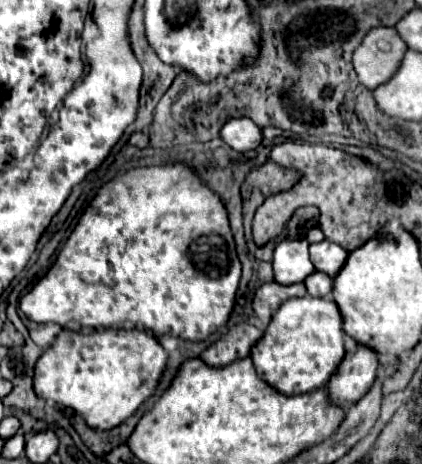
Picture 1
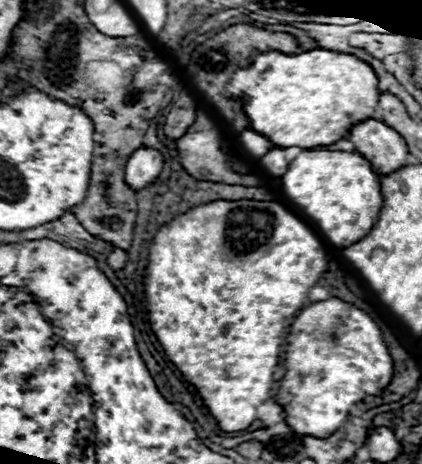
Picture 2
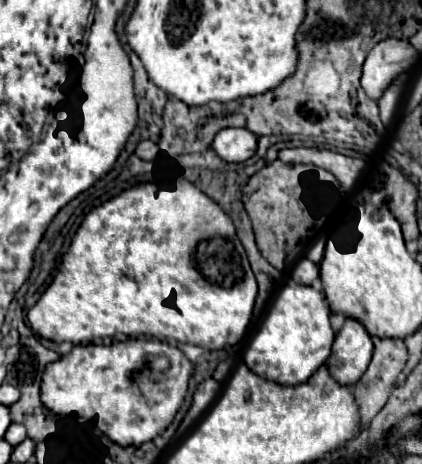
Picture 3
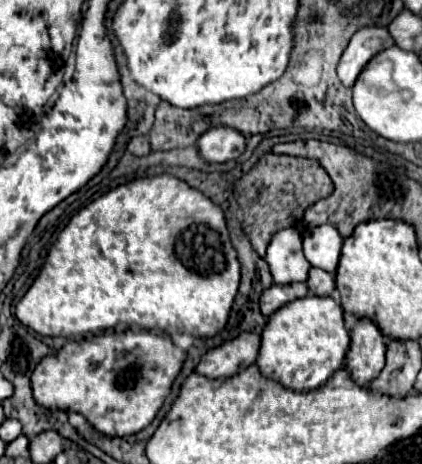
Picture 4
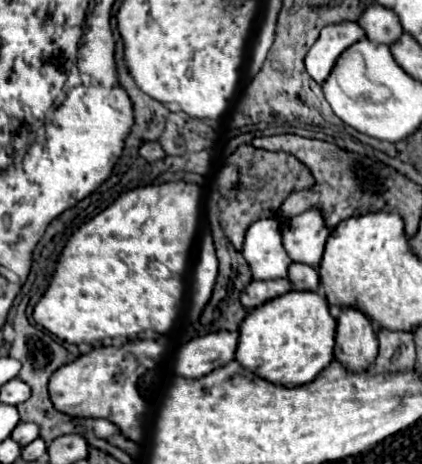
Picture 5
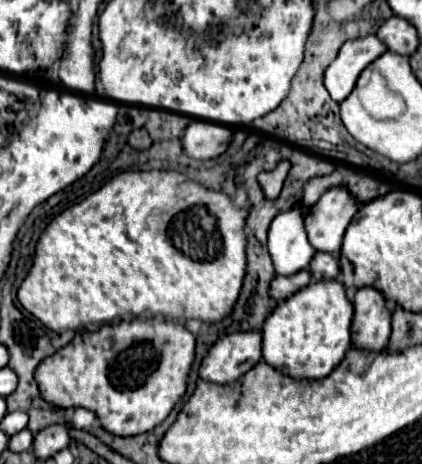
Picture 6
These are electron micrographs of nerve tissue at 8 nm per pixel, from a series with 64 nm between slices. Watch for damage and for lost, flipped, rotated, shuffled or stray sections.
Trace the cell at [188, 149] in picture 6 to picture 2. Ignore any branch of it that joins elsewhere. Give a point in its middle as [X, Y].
[142, 170]

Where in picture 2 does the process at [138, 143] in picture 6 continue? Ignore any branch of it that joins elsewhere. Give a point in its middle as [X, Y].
[118, 258]

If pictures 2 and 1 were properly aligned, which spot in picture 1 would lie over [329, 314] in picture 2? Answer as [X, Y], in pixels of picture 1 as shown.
[154, 358]

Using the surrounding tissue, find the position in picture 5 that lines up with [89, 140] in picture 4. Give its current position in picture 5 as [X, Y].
[100, 142]

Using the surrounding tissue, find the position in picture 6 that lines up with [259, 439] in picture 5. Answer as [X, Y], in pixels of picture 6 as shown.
[281, 437]

